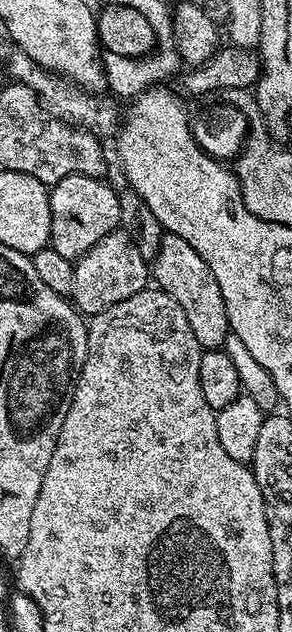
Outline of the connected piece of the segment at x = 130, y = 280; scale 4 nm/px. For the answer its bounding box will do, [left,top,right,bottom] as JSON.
[70,230,149,318]

